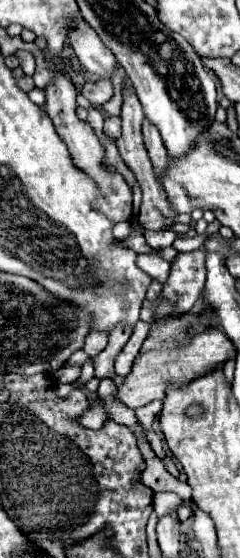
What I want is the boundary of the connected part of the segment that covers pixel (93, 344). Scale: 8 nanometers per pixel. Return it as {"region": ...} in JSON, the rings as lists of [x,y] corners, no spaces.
{"region":[[[90,333],[84,341],[84,351],[91,357],[95,357],[102,352],[108,343],[108,335],[106,333]]]}

